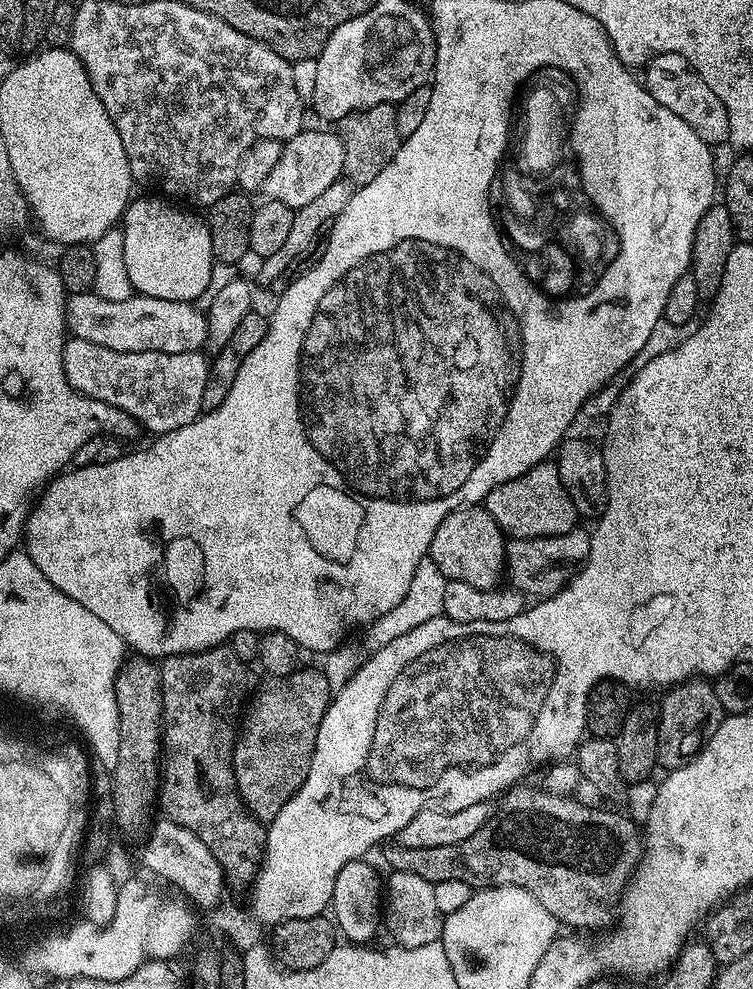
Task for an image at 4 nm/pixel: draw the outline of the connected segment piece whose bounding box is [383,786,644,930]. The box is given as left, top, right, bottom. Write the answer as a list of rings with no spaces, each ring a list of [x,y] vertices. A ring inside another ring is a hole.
[[[516,786],[511,790],[503,793],[502,799],[495,805],[490,822],[486,822],[486,826],[482,826],[482,830],[478,830],[478,834],[470,834],[470,838],[463,840],[460,845],[454,846],[434,846],[430,850],[414,850],[407,848],[398,843],[393,843],[392,848],[385,847],[384,860],[389,864],[392,872],[405,872],[406,874],[418,874],[418,878],[426,878],[432,884],[436,885],[440,882],[446,882],[448,879],[460,879],[464,883],[468,883],[473,890],[481,888],[501,888],[502,886],[518,886],[525,888],[530,894],[534,894],[534,898],[538,898],[538,902],[542,902],[542,906],[546,906],[546,910],[550,910],[552,917],[561,925],[569,924],[572,928],[605,928],[605,930],[613,927],[614,921],[618,916],[618,905],[620,897],[624,895],[624,889],[632,875],[636,871],[637,864],[640,863],[640,854],[644,850],[644,842],[642,839],[641,829],[638,827],[637,821],[629,818],[627,815],[619,816],[616,812],[607,812],[604,808],[591,808],[588,804],[579,804],[576,798],[567,796],[551,796],[549,792],[532,788],[524,788],[525,786]]]

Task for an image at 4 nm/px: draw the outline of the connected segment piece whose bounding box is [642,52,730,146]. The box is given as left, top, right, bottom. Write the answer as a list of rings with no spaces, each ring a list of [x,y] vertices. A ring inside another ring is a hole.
[[[661,52],[643,65],[642,72],[643,86],[654,98],[654,102],[666,106],[666,110],[674,110],[674,114],[678,114],[678,118],[682,118],[682,122],[686,122],[686,126],[698,134],[698,138],[702,138],[709,146],[723,145],[727,141],[730,118],[726,106],[722,106],[722,98],[718,98],[718,94],[714,94],[714,90],[702,82],[686,58],[673,52]]]

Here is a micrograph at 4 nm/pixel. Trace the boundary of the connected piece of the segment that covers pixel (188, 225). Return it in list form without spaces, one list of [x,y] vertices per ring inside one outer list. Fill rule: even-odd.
[[[133,199],[124,210],[122,231],[126,274],[133,289],[141,296],[196,302],[206,293],[214,263],[207,223],[201,217],[199,220],[183,212],[188,211],[183,207],[159,199]]]

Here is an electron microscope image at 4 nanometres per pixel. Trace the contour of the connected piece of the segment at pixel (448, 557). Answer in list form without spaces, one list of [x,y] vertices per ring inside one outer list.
[[[465,506],[449,512],[446,518],[434,530],[434,538],[428,547],[428,556],[442,570],[442,574],[450,580],[466,582],[479,588],[495,588],[505,575],[504,550],[505,533],[500,531],[494,518],[488,516],[483,506]]]

